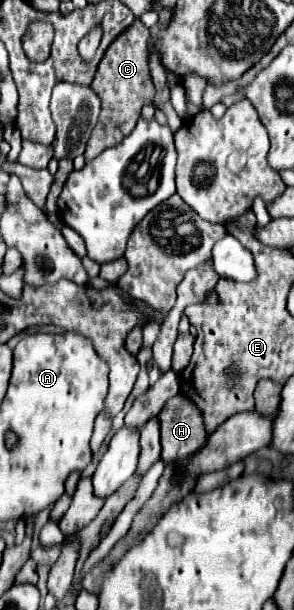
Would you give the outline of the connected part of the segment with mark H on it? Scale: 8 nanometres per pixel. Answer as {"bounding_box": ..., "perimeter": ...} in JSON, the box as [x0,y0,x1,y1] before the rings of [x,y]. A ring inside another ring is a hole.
{"bounding_box":[157,395,207,463],"perimeter":[[[185,395],[169,399],[157,419],[161,425],[161,459],[165,463],[185,459],[205,443],[207,433],[201,411]]]}

